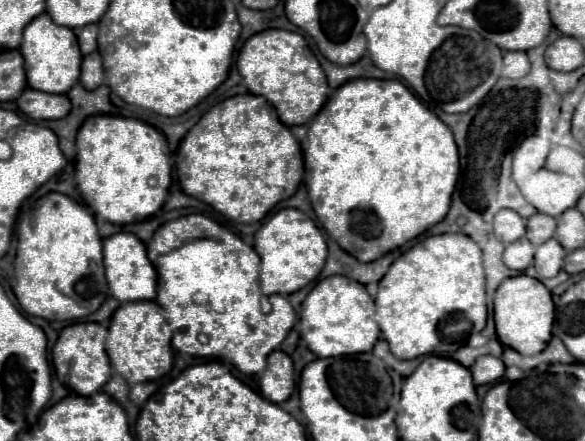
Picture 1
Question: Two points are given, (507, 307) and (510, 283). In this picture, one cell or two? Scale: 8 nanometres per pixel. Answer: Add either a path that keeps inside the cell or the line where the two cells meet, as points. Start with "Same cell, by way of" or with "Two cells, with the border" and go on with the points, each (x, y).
Same cell, by way of (510, 295)

